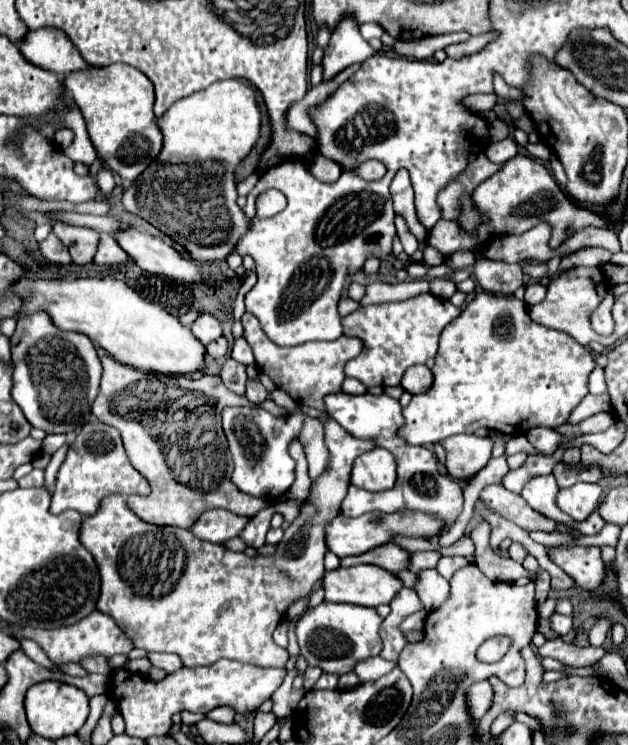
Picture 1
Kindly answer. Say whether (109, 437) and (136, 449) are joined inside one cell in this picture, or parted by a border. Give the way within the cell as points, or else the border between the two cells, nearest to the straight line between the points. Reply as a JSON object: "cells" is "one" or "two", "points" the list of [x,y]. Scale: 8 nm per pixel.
{"cells":"two","points":[[98,421],[117,428],[124,444],[124,451],[126,451],[133,468],[138,470],[149,481],[151,489],[149,495],[129,496]]}

